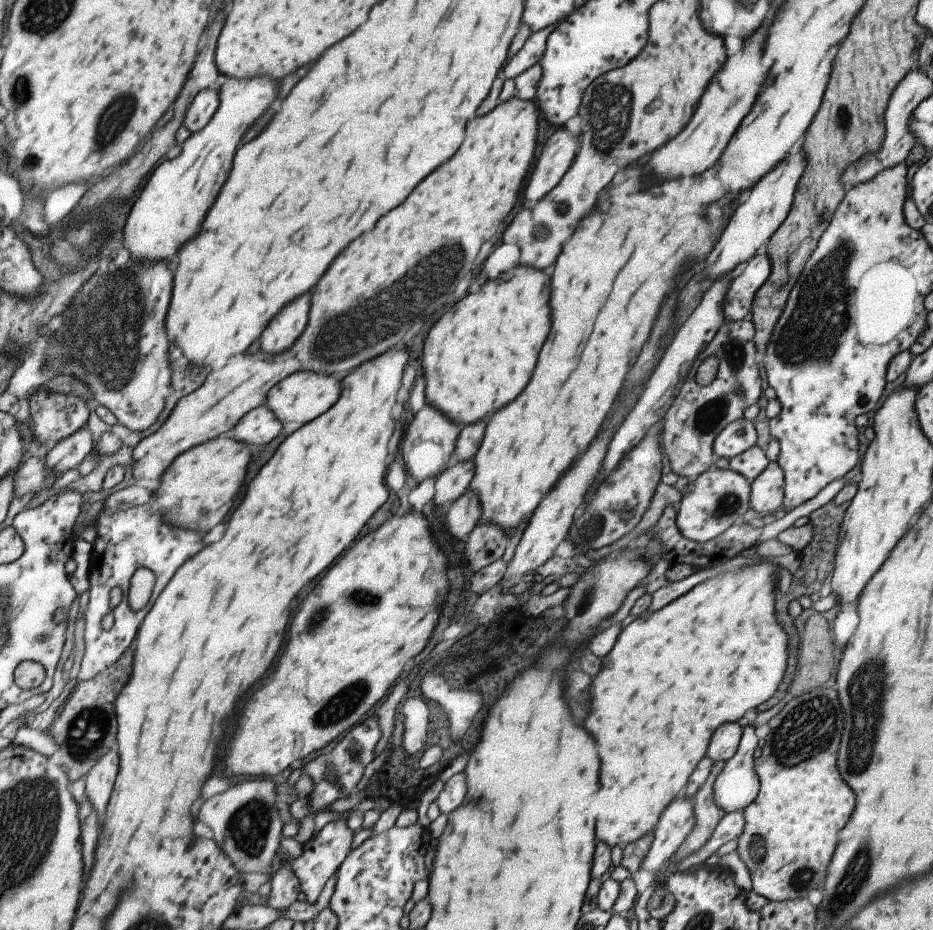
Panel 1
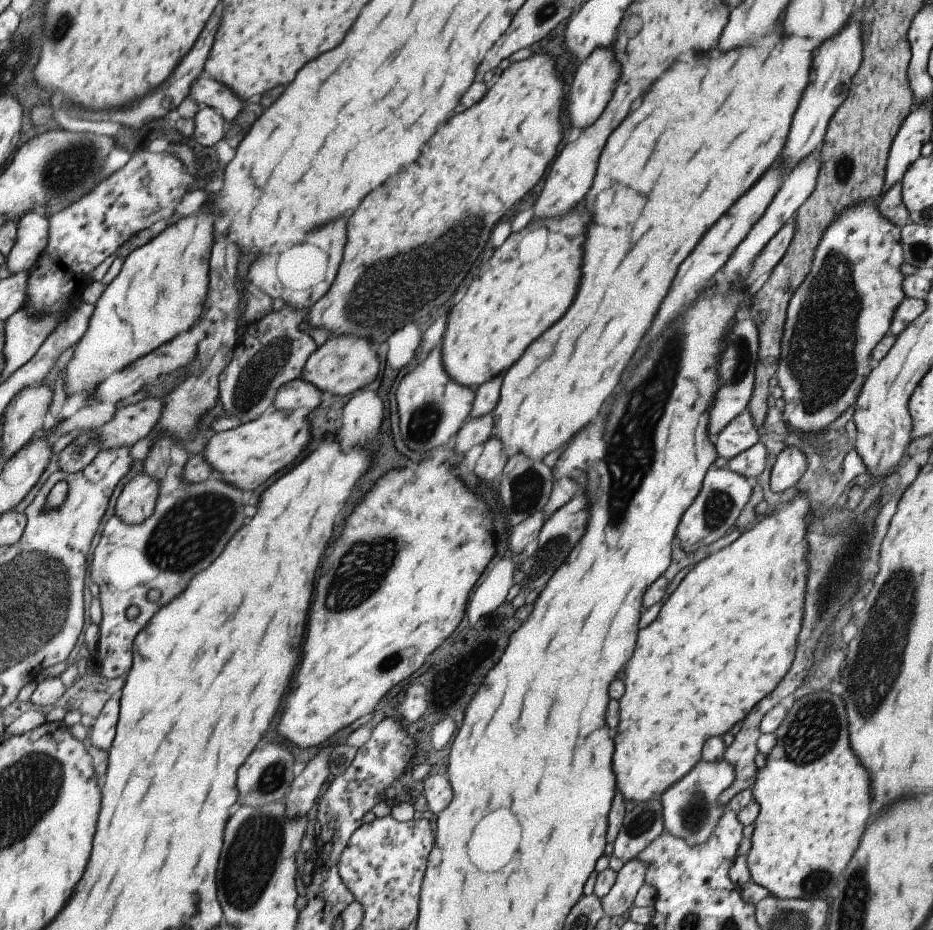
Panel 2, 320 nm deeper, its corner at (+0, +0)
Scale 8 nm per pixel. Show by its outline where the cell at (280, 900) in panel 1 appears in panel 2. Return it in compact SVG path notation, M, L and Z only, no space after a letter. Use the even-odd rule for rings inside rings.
M333 747L321 748L306 762L302 772L290 782L288 793L282 800L288 817L305 815L313 802L318 800L317 792L329 774L327 757Z

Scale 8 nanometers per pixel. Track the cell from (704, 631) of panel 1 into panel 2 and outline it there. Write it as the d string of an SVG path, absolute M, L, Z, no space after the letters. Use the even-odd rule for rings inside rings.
M798 491L791 500L776 503L775 512L751 525L729 545L695 563L677 584L673 594L669 595L669 600L661 606L657 618L647 628L637 632L635 652L633 652L631 660L625 664L625 682L623 682L625 694L619 700L619 726L617 726L617 734L613 738L615 750L613 750L613 764L611 764L613 774L617 778L617 788L625 800L634 800L635 803L640 803L651 797L659 798L668 786L685 775L700 759L703 743L707 739L724 735L733 724L743 720L759 702L759 699L767 696L787 674L795 656L797 635L802 623L803 594L805 594L805 580L807 580L808 572L805 558L809 548L803 536L805 536L807 522L812 519L809 508L810 496L809 493Z

